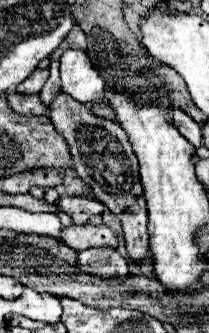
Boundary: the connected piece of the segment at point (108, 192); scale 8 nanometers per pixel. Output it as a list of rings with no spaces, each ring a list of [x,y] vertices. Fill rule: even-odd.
[[[58,92],[58,96],[50,104],[50,120],[56,132],[64,136],[64,140],[68,142],[78,176],[92,188],[94,196],[120,218],[128,256],[132,260],[144,260],[148,256],[146,252],[148,210],[138,172],[138,160],[122,126],[114,120],[96,116],[86,104],[76,102],[72,96],[64,92]]]

